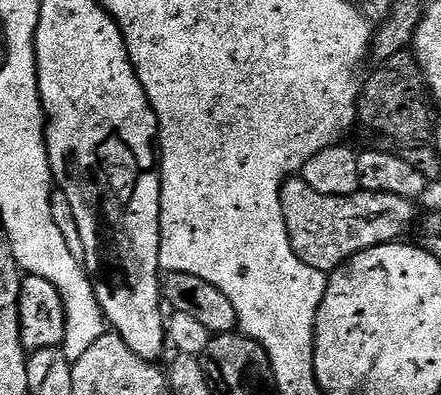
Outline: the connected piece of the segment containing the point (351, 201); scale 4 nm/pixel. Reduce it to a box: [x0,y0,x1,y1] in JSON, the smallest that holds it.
[280,177,417,273]

